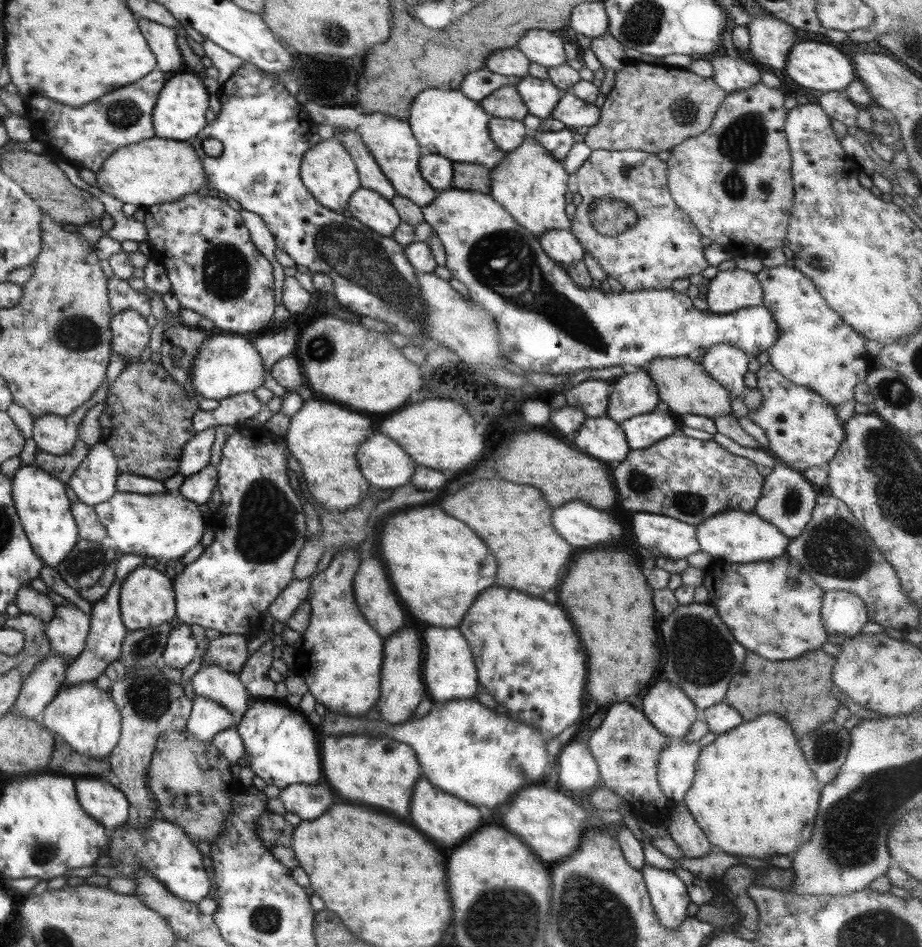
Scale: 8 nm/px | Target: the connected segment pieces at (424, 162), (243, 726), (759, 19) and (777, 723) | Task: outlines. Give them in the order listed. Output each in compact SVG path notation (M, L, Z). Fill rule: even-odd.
M422 152L418 160L419 173L433 190L447 190L452 186L452 163L448 158Z
M251 699L237 724L247 767L267 786L283 790L293 783L314 785L321 780L319 736L317 730L297 709L275 699Z
M771 15L750 16L745 27L749 32L748 58L758 67L764 65L774 72L783 70L787 62L787 52L795 45L795 27Z
M761 714L751 722L742 720L733 730L716 735L710 743L700 748L695 768L691 788L684 795L682 803L713 849L762 864L765 856L789 854L799 846L799 842L807 842L811 836L817 814L815 808L818 807L819 792L824 784L817 784L797 740L791 734L789 724L781 718L773 714Z

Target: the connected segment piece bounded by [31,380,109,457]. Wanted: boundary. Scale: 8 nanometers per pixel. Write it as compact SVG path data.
M104 380L89 400L83 402L69 416L43 414L33 417L31 438L36 442L37 451L54 457L70 454L77 438L77 426L83 420L85 412L96 403L104 403L108 388L108 383Z

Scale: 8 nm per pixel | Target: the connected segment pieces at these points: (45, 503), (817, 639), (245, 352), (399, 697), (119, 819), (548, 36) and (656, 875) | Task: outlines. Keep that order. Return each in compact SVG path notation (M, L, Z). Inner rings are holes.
M21 464L10 479L11 498L18 514L19 523L26 533L34 553L45 565L55 569L56 564L77 543L77 528L69 512L70 501L65 493L66 485L46 469L39 469L34 464Z
M786 554L779 556L779 558L773 558L768 561L757 561L750 563L726 563L721 559L716 559L703 571L702 584L707 591L708 599L705 602L709 606L713 606L716 615L720 618L720 621L728 628L728 632L731 636L743 646L743 649L749 650L749 652L755 652L757 656L761 658L767 658L771 661L787 661L795 660L808 651L820 649L822 644L826 642L827 633L821 624L820 619L820 604L822 601L823 591L819 586L815 585L815 582L807 575L801 568L801 565L793 558L788 557Z
M216 335L206 338L198 348L190 370L191 382L198 396L218 401L235 394L257 390L259 386L263 386L266 374L257 349L241 335Z
M403 626L385 638L381 666L381 698L377 701L381 721L388 722L389 725L404 723L421 699L427 697L422 679L421 654L423 654L421 634L417 636L417 632L409 626Z
M102 776L74 778L74 789L79 806L103 829L115 829L126 822L128 801Z
M527 30L519 38L515 46L529 63L547 68L555 68L565 64L561 38L547 30Z
M646 864L640 873L659 924L667 930L675 930L686 919L690 903L684 882L673 870L661 870Z

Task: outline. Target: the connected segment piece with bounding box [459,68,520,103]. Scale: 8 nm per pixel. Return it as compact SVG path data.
M483 68L481 70L475 70L475 72L471 72L471 74L467 74L465 80L459 85L459 90L467 99L479 103L500 86L505 86L506 84L515 85L516 82L519 82L519 79L519 77L493 74Z

